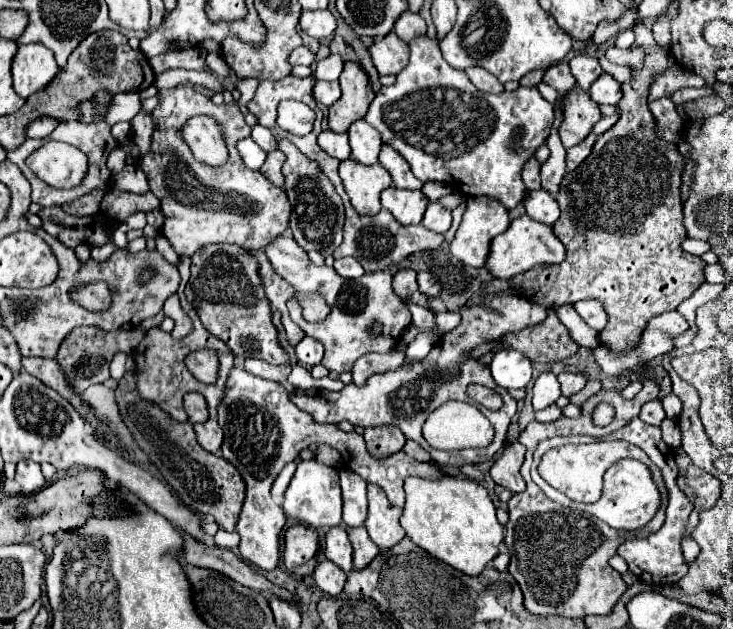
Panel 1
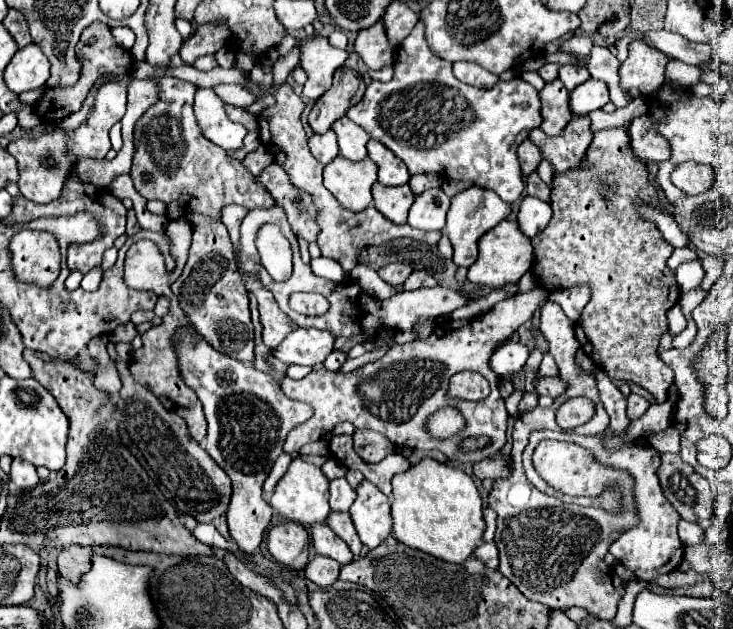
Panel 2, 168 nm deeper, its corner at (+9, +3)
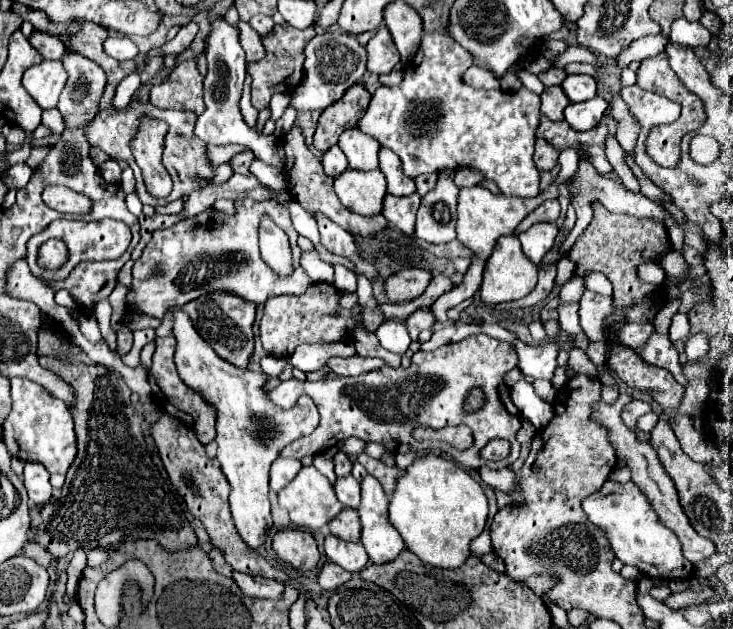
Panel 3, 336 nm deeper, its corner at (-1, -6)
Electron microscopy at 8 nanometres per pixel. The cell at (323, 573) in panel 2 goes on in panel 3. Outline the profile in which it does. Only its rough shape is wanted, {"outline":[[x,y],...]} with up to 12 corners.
{"outline":[[326,562],[318,584],[334,592],[352,578],[334,562]]}

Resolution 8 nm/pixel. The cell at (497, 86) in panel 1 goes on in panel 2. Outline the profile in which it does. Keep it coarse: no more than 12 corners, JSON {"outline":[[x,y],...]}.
{"outline":[[454,63],[454,75],[478,89],[492,89],[496,75],[476,63]]}

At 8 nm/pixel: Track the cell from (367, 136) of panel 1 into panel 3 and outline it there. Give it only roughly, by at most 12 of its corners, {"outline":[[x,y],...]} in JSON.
{"outline":[[358,128],[344,130],[338,146],[350,168],[378,168],[380,144]]}

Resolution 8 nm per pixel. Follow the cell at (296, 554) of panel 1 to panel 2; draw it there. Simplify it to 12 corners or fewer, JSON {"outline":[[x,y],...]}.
{"outline":[[294,521],[268,533],[268,551],[288,569],[308,563],[308,533]]}

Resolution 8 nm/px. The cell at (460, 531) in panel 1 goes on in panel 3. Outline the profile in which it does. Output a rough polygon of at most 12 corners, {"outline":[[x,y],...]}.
{"outline":[[456,462],[404,470],[388,520],[422,562],[460,568],[488,500]]}

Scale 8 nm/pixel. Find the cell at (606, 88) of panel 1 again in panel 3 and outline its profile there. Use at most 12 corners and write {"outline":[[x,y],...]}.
{"outline":[[602,98],[574,102],[564,120],[578,132],[598,126],[608,102]]}

